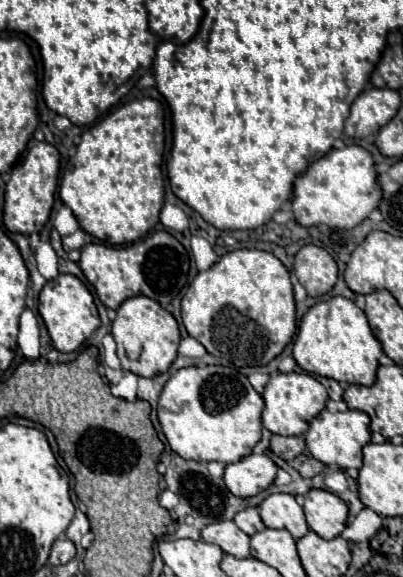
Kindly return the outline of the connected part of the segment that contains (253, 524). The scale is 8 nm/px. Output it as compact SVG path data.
M245 508L245 510L241 510L239 514L235 514L233 522L235 522L245 534L249 534L249 536L253 536L253 534L257 534L257 532L261 532L261 530L265 528L265 524L263 524L257 508Z

